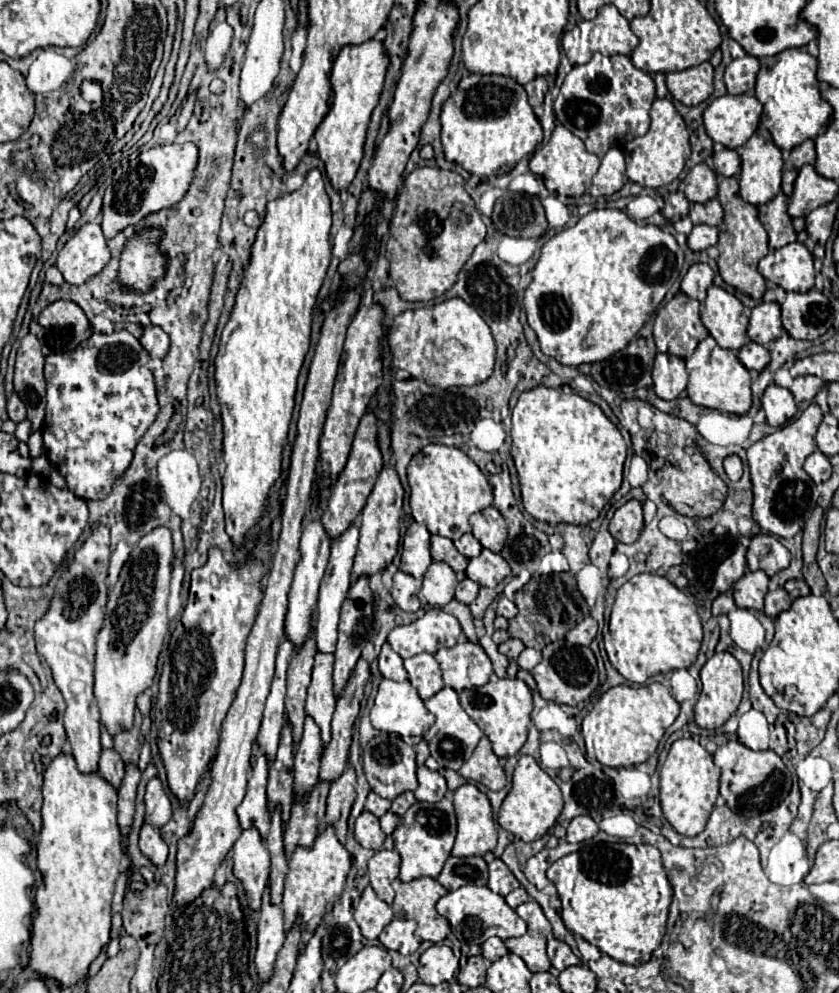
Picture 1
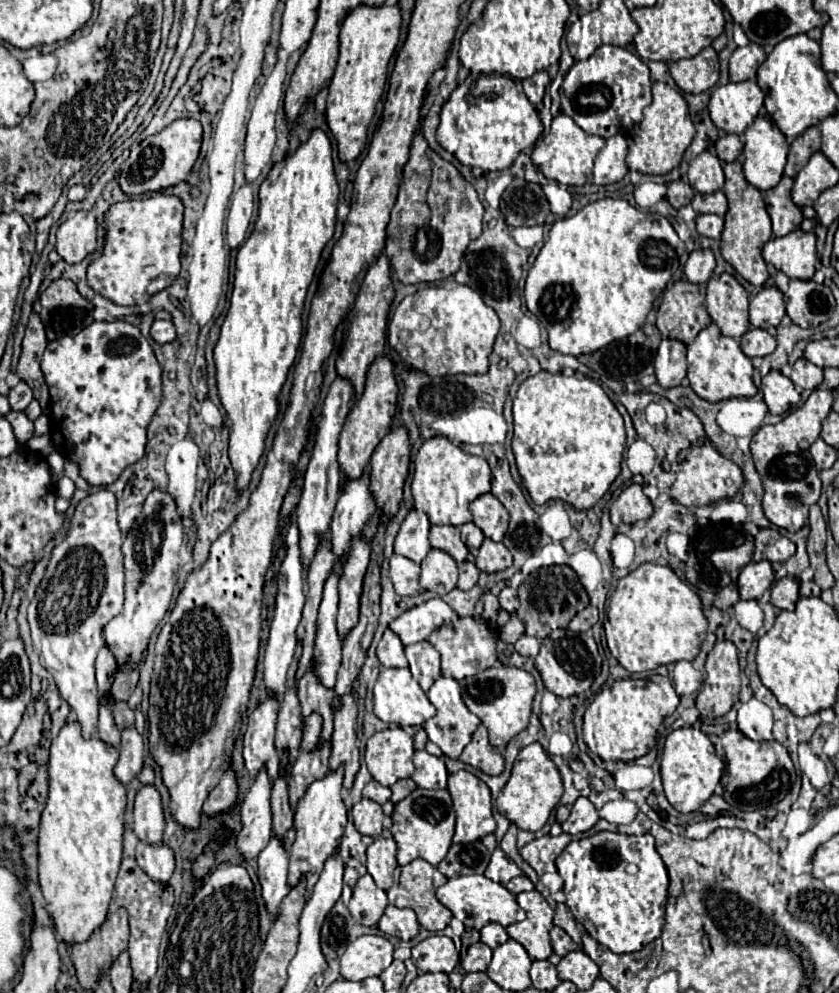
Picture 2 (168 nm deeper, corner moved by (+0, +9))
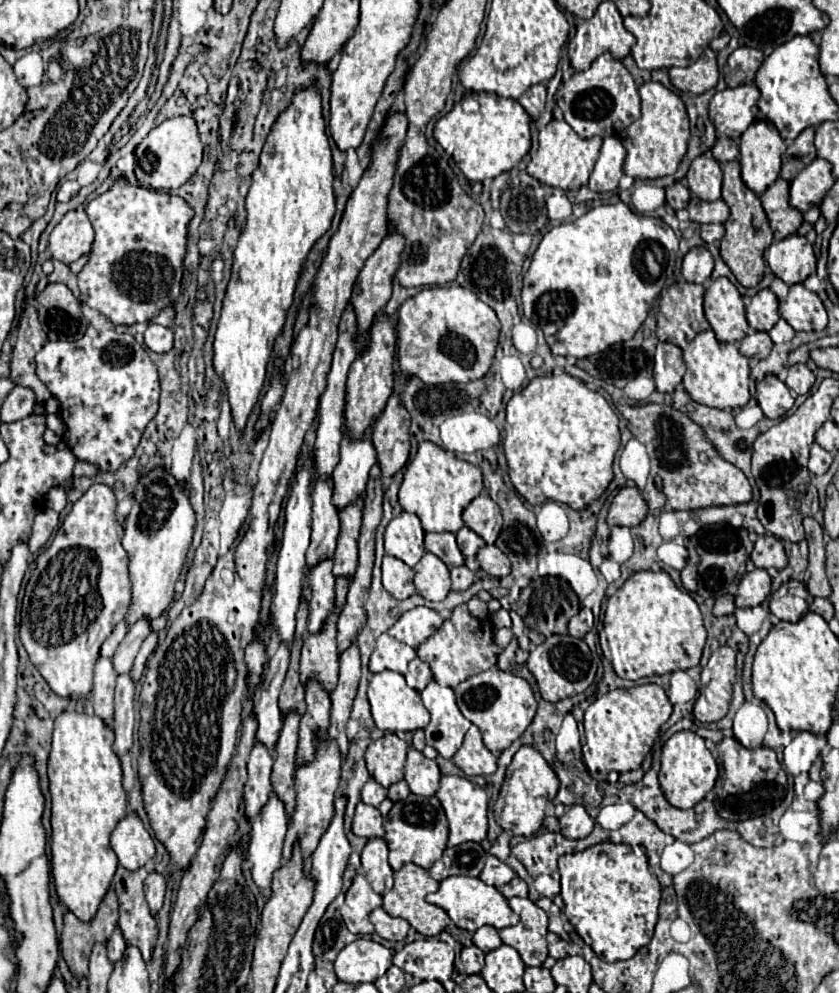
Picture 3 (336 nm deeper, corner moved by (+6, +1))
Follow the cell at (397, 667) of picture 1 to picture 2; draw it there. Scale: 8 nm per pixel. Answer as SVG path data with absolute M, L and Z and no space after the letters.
M387 629L377 645L377 657L383 667L407 667L403 649L405 647L403 647L401 639L391 629Z

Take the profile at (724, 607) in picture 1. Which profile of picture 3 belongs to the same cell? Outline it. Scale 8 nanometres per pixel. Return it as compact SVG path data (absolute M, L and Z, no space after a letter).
M723 595L723 597L719 597L719 599L715 601L715 605L713 605L713 615L715 615L715 617L731 615L733 609L735 609L735 605L733 605L733 595Z

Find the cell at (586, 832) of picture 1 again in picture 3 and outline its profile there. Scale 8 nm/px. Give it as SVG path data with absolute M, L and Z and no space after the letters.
M571 805L567 813L559 819L561 835L567 839L585 839L591 831L595 821L587 815L583 805Z

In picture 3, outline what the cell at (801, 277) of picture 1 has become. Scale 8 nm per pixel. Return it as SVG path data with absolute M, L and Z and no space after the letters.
M789 235L787 239L771 243L765 251L765 261L773 275L787 285L803 283L815 271L817 263L811 243L801 235Z

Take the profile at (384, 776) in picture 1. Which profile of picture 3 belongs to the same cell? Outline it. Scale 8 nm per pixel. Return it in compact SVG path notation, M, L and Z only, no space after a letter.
M385 733L381 739L371 743L365 751L365 763L369 775L385 789L403 779L403 765L409 745L395 733Z

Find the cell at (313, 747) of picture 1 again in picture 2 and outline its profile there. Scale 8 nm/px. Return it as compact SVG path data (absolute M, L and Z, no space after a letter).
M309 669L297 683L299 687L299 701L303 709L303 717L309 717L313 711L321 713L323 717L323 739L331 739L333 733L333 689L321 685L313 669Z

